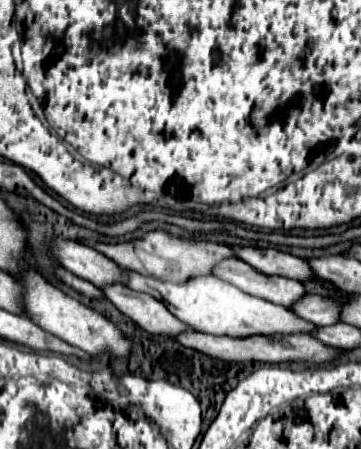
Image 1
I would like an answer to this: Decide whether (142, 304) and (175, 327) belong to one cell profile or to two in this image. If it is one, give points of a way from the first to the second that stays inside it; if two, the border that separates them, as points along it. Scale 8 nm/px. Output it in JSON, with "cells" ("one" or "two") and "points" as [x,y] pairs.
{"cells":"one","points":[[162,310]]}

